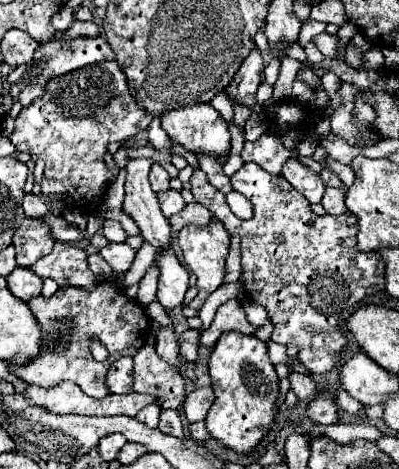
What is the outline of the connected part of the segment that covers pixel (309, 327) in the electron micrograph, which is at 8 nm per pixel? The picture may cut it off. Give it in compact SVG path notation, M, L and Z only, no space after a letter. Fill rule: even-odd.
M243 163L231 177L231 183L233 189L245 195L255 207L255 215L249 221L231 213L225 195L209 185L201 169L195 169L191 177L191 193L197 203L211 209L215 219L221 221L231 235L239 233L243 287L253 301L267 309L275 325L271 341L297 345L297 357L309 371L331 371L347 347L341 321L351 317L367 295L383 289L381 255L361 253L357 249L357 225L347 221L347 213L339 217L315 215L309 209L309 201L283 177L271 177L255 163ZM241 223L243 229L239 229Z

